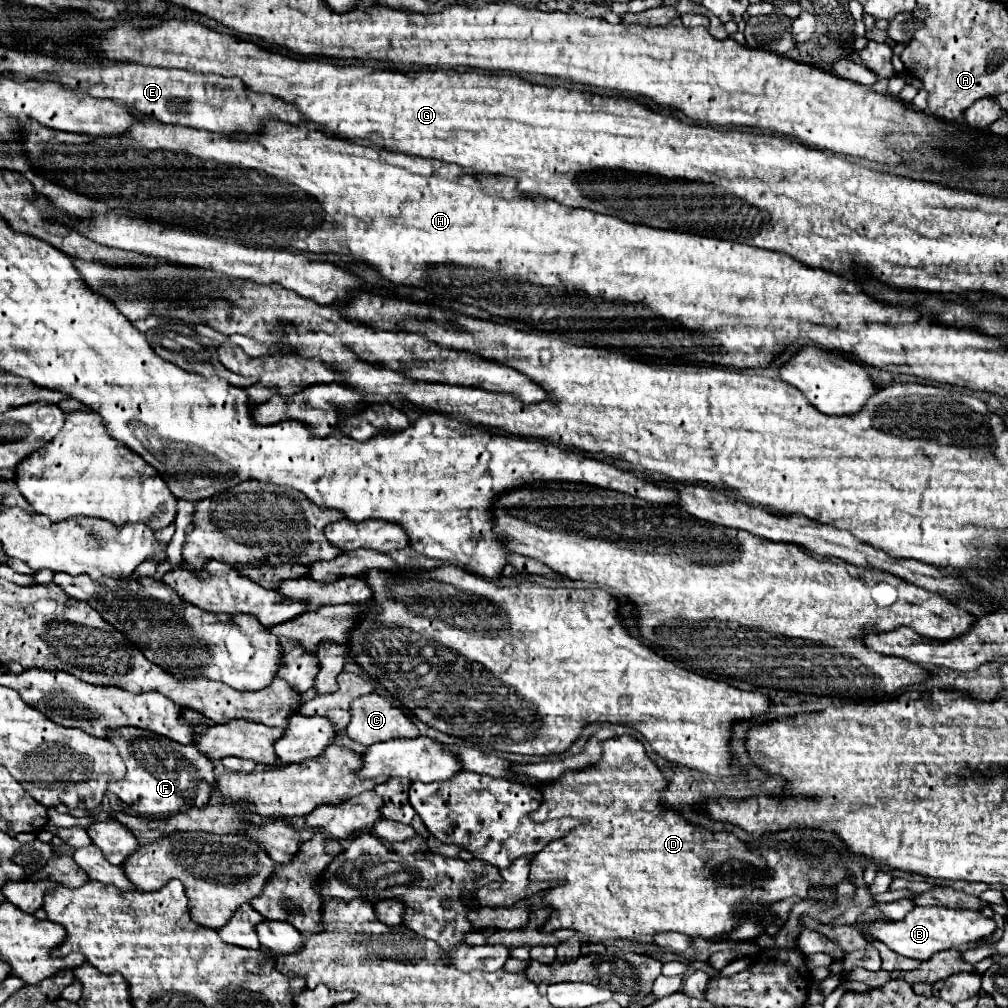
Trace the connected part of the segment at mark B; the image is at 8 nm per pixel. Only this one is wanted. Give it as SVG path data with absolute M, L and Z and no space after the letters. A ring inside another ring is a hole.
M928 905L928 907L914 907L902 921L876 919L868 925L868 935L882 941L886 947L890 947L898 955L926 961L936 951L960 947L962 943L968 943L968 941L990 939L994 929L996 929L996 923L990 917L984 917L980 911Z

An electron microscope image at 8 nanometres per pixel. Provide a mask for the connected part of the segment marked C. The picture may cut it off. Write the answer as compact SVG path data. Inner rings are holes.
M376 693L356 699L350 711L352 721L346 727L346 735L362 745L388 739L414 739L420 735L398 707Z

